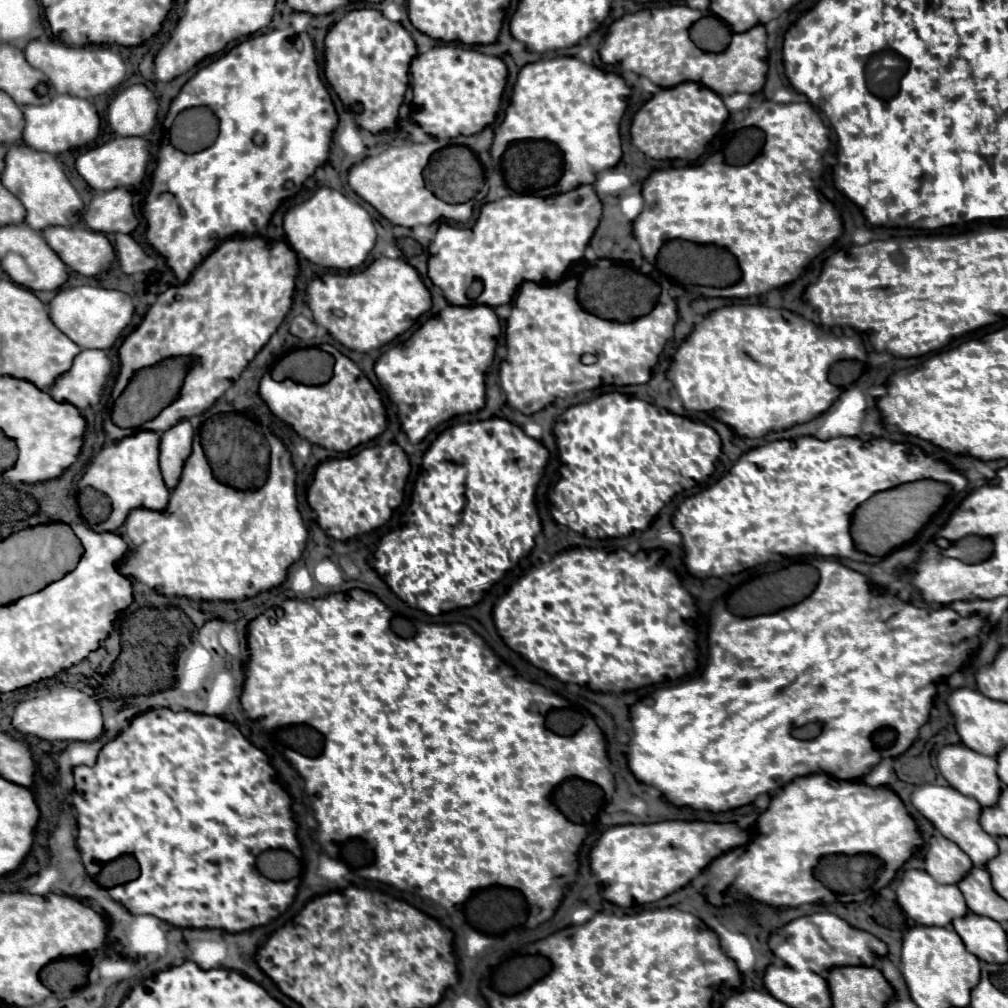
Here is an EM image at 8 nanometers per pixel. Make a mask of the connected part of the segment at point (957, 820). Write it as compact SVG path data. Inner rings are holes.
M921 784L911 792L911 804L913 808L927 818L937 832L941 832L947 840L953 840L971 860L975 866L983 866L987 860L991 860L993 856L997 856L999 848L993 836L989 836L987 832L983 832L983 828L979 826L977 818L981 812L981 806L977 804L977 800L973 800L971 796L965 796L961 792L957 792L951 786L937 786L937 784Z

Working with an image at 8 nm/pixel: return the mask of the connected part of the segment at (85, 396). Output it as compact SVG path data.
M81 350L69 372L61 374L49 394L57 402L69 402L75 408L95 406L111 372L111 360L103 350Z

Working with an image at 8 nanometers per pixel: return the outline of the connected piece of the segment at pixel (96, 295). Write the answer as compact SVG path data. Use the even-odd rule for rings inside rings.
M99 286L63 288L49 302L51 322L79 348L111 348L123 328L131 322L133 310L135 308L129 294L123 294L119 290L105 290Z

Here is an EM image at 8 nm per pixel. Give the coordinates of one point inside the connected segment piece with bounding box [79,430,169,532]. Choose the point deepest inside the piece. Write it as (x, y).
(128, 472)

